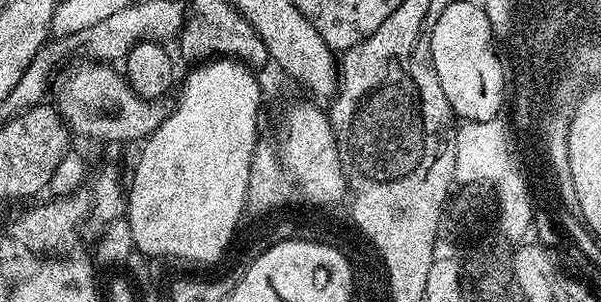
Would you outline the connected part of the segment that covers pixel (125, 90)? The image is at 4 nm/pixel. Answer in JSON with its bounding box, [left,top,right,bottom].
[57,60,176,142]

